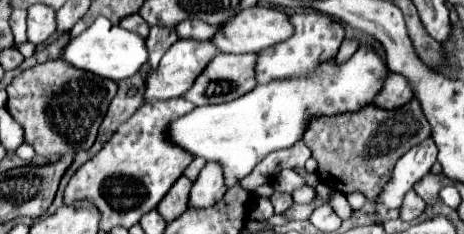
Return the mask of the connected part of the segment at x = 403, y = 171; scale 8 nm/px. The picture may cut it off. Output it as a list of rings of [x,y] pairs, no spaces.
[[[431,138],[421,142],[419,146],[413,146],[395,166],[395,176],[389,182],[387,190],[383,192],[383,204],[387,208],[399,208],[401,198],[407,190],[413,188],[415,182],[419,182],[435,164],[437,160],[437,146]]]

